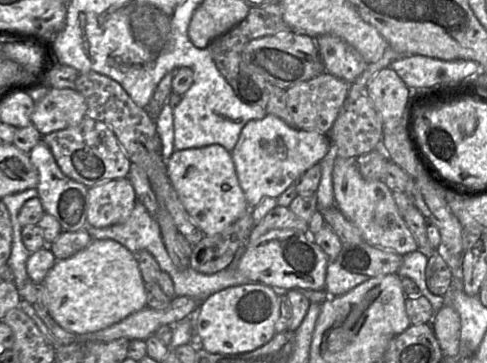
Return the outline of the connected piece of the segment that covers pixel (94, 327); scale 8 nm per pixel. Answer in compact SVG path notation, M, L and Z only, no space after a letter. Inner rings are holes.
M92 239L86 248L73 256L57 260L43 285L48 292L49 313L62 328L76 335L105 329L147 306L145 283L135 254L111 239Z

